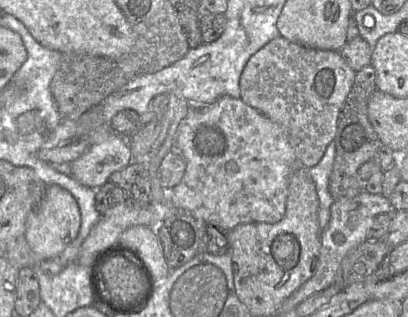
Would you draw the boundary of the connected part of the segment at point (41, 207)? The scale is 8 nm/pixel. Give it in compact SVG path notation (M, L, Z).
M57 184L45 188L39 205L29 214L26 222L26 240L39 261L61 254L77 238L81 227L81 213L77 201L66 189Z

